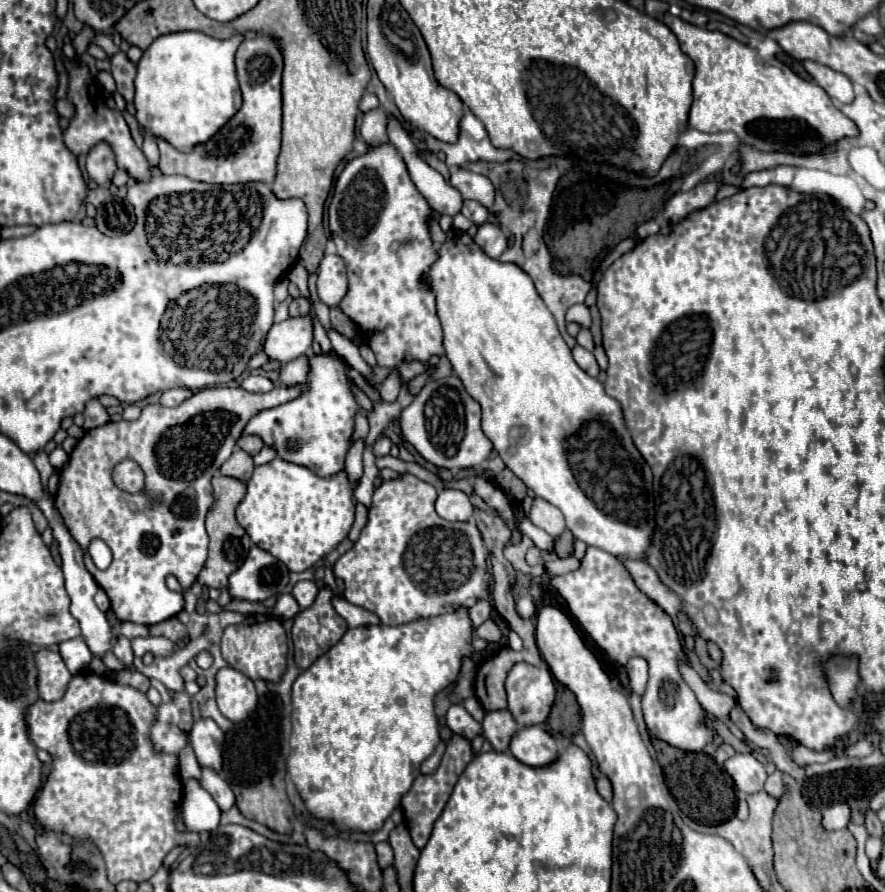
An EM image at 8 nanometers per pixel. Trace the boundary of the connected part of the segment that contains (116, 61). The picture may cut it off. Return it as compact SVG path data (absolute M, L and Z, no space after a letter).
M117 52L115 56L111 56L111 74L117 82L117 92L125 98L127 104L131 104L135 94L135 88L133 88L133 80L137 74L135 64L129 62L129 58L123 52Z

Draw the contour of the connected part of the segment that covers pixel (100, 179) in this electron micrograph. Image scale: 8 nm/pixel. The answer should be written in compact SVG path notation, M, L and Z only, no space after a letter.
M99 142L91 148L87 156L87 174L99 184L99 186L109 186L111 178L117 170L113 148L107 142Z

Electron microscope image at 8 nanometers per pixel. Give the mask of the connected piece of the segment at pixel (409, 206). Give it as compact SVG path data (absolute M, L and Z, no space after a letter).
M393 144L375 146L365 156L351 160L337 178L335 194L329 204L329 230L333 234L333 242L337 244L337 254L345 260L349 276L349 292L341 300L339 308L369 334L367 342L379 366L397 366L401 362L429 360L433 354L445 354L443 332L435 310L435 296L421 282L423 272L427 272L429 266L437 260L437 252L429 236L429 216L431 208L411 182L405 162L395 152Z

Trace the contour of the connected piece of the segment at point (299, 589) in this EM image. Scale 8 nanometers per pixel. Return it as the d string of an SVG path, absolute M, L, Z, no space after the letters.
M313 580L297 582L295 588L293 588L293 596L295 596L295 600L299 602L301 610L303 610L303 608L309 608L309 606L313 604L317 592L319 592L319 586L317 586Z

